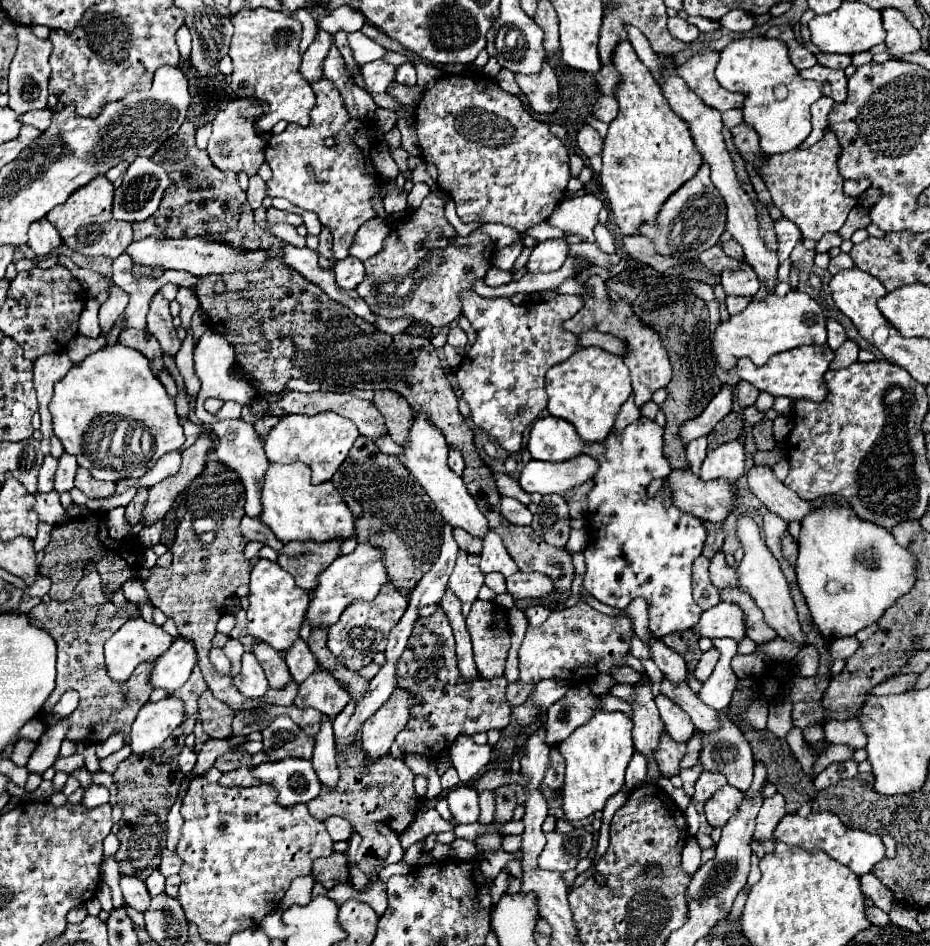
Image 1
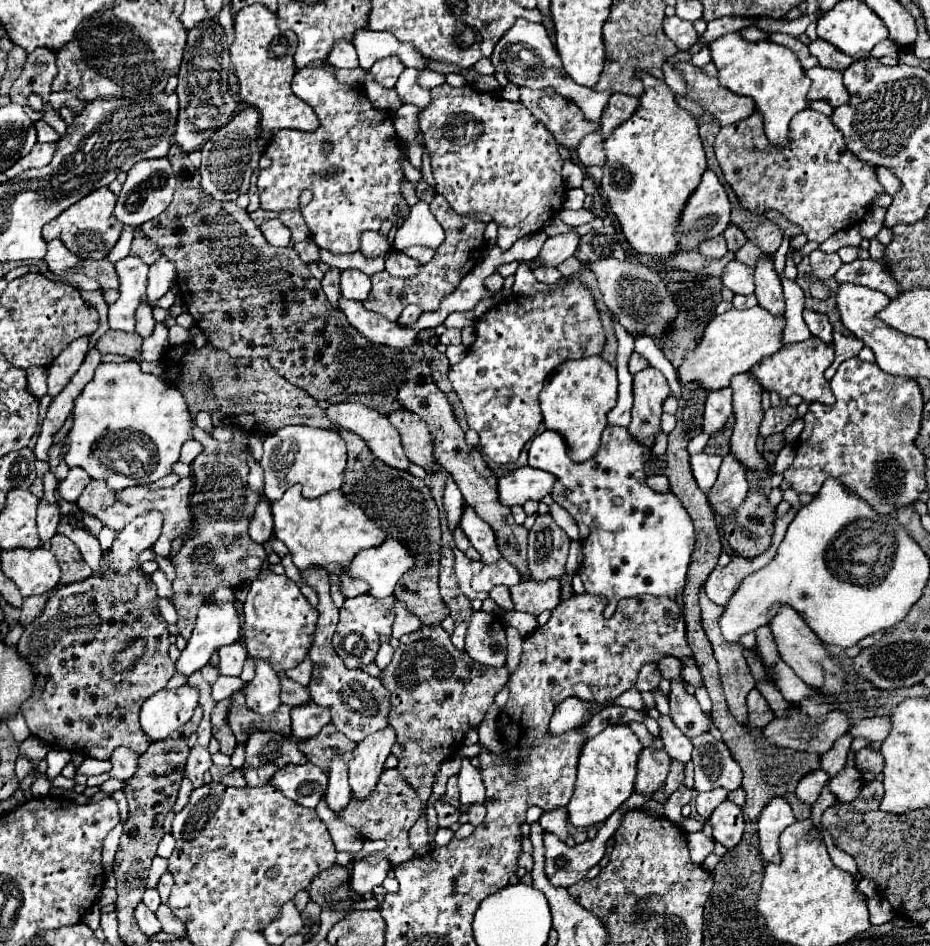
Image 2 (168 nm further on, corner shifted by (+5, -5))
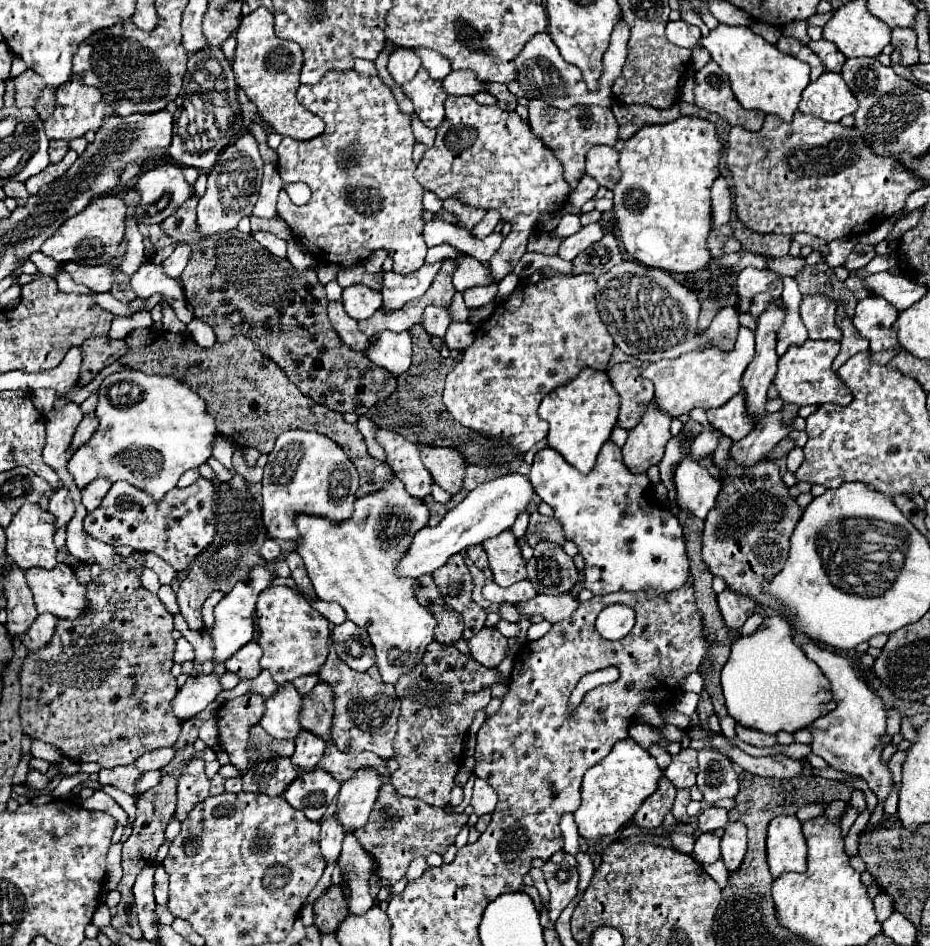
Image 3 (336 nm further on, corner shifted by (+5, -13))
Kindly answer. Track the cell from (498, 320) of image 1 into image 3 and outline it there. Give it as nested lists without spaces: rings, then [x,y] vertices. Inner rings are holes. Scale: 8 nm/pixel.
[[[588,273],[544,277],[532,285],[518,285],[512,293],[512,297],[522,297],[520,305],[516,303],[516,311],[506,309],[506,305],[498,305],[496,311],[476,327],[474,343],[464,351],[462,361],[454,367],[454,371],[448,373],[442,401],[450,415],[480,435],[496,437],[508,443],[516,453],[526,453],[542,441],[548,433],[548,423],[536,413],[540,401],[554,387],[576,377],[584,367],[604,371],[612,355],[614,341],[596,309],[596,293],[596,277]]]

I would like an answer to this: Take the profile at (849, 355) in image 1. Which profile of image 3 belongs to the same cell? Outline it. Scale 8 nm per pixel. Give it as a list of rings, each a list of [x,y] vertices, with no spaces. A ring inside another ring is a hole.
[[[840,305],[838,311],[836,311],[836,321],[838,321],[838,327],[840,327],[840,331],[842,331],[842,341],[840,341],[840,353],[838,353],[838,357],[834,359],[832,367],[838,371],[838,367],[844,365],[852,355],[856,355],[856,353],[860,353],[860,351],[866,351],[866,349],[868,349],[868,343],[866,343],[862,337],[856,335],[854,325],[852,325],[852,321],[846,317],[842,305]]]

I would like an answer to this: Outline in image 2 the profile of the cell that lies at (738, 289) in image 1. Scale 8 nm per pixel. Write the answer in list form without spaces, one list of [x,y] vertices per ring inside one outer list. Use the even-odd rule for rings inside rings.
[[[732,261],[722,275],[722,283],[738,295],[750,295],[754,291],[754,267],[746,267],[740,261]]]

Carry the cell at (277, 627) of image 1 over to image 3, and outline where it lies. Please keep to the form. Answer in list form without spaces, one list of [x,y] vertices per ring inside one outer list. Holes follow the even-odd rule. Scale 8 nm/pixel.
[[[274,587],[264,589],[256,603],[256,627],[258,627],[258,645],[264,655],[260,659],[260,667],[268,669],[272,679],[280,685],[286,681],[294,681],[300,675],[318,673],[320,665],[326,661],[328,647],[326,639],[330,635],[328,619],[322,617],[304,595],[296,593],[290,587]]]

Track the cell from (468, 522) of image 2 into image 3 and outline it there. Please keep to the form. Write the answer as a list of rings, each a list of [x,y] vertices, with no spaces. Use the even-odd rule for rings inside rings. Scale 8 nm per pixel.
[[[510,529],[502,531],[498,537],[486,539],[482,547],[486,549],[494,581],[500,587],[510,587],[512,583],[526,579],[526,561],[520,553],[518,539]]]

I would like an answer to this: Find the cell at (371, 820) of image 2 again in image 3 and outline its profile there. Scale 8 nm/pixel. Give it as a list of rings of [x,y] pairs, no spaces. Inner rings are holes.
[[[390,783],[380,787],[380,797],[370,813],[368,823],[362,829],[356,829],[354,835],[362,843],[362,847],[374,857],[376,871],[384,885],[394,885],[404,877],[406,867],[416,857],[428,857],[432,851],[444,855],[446,847],[454,843],[458,831],[468,823],[468,815],[464,813],[444,813],[442,809],[430,807],[418,799],[402,797]]]

